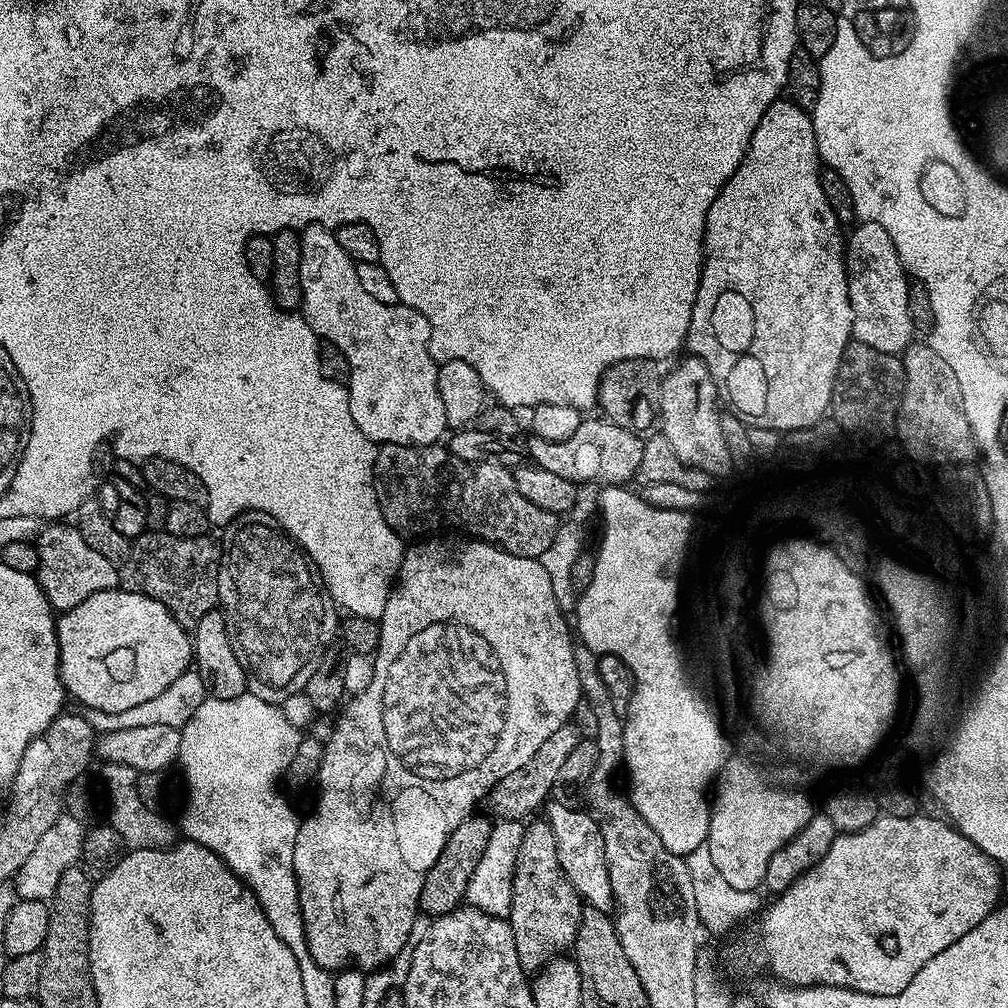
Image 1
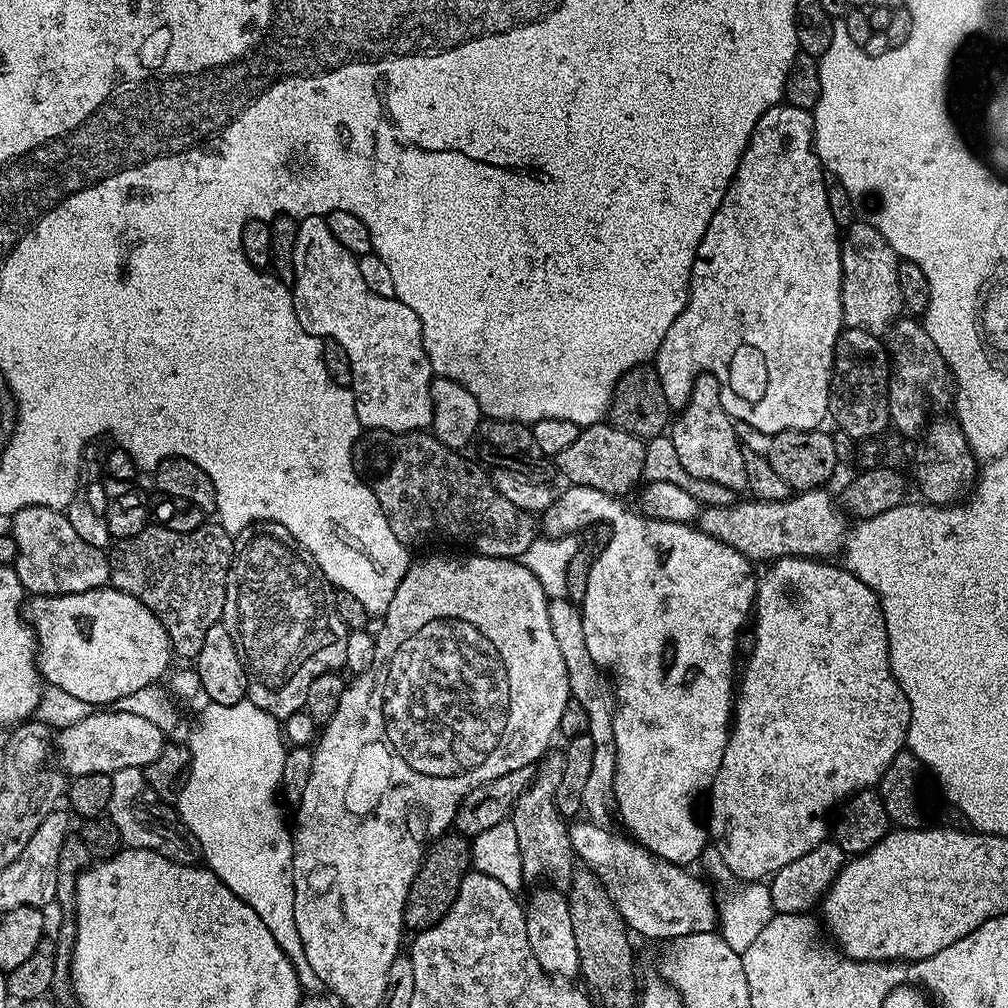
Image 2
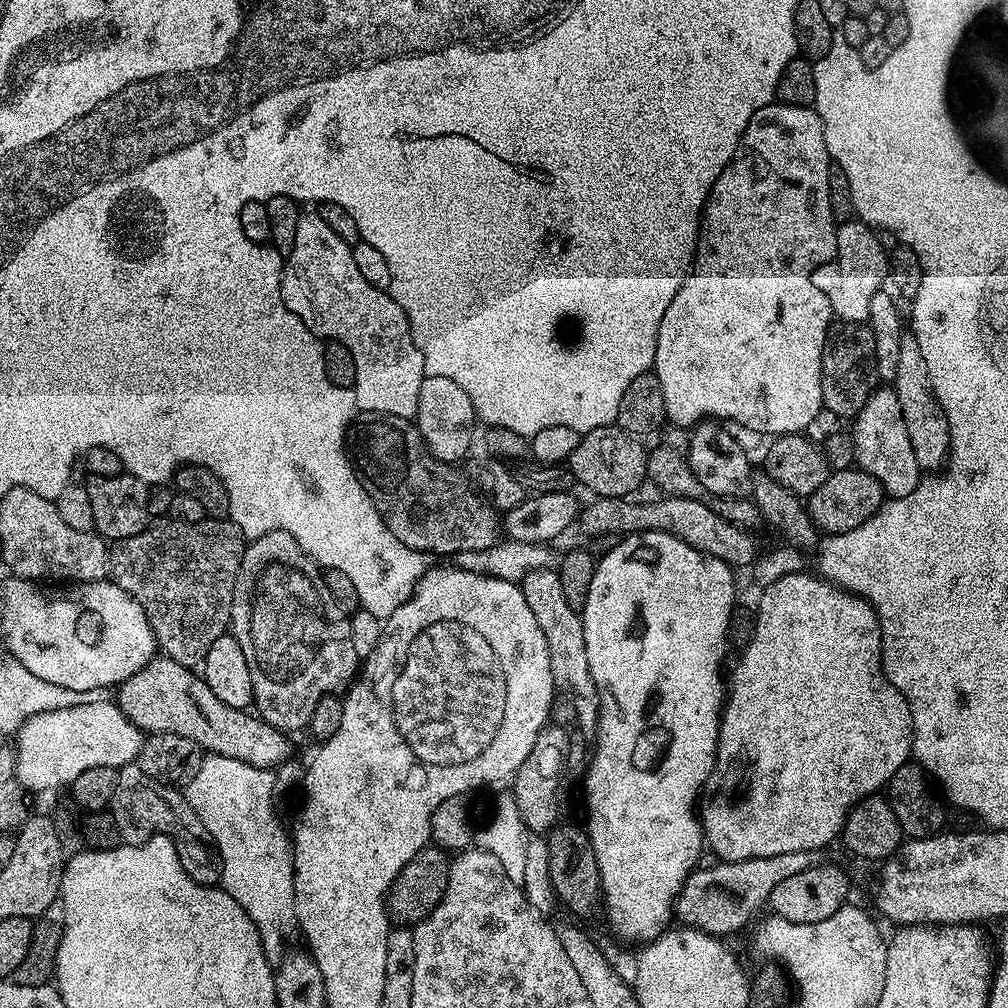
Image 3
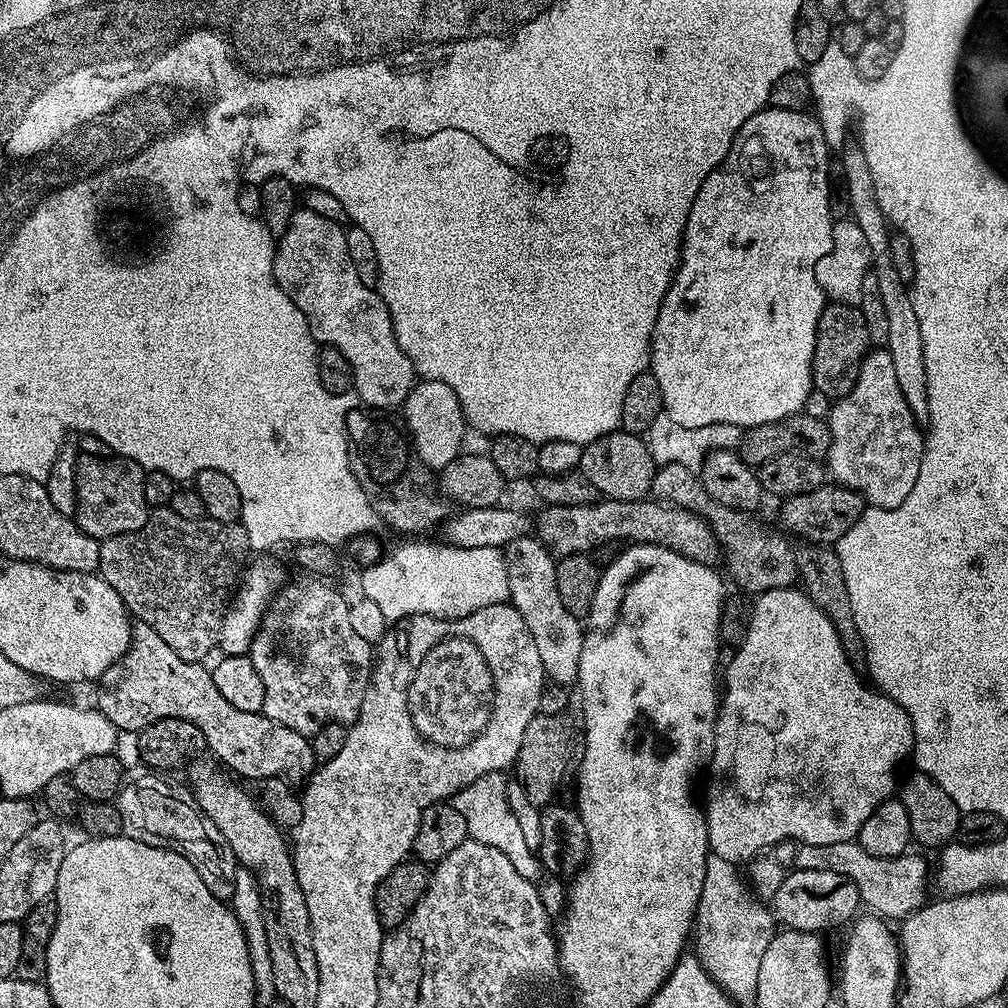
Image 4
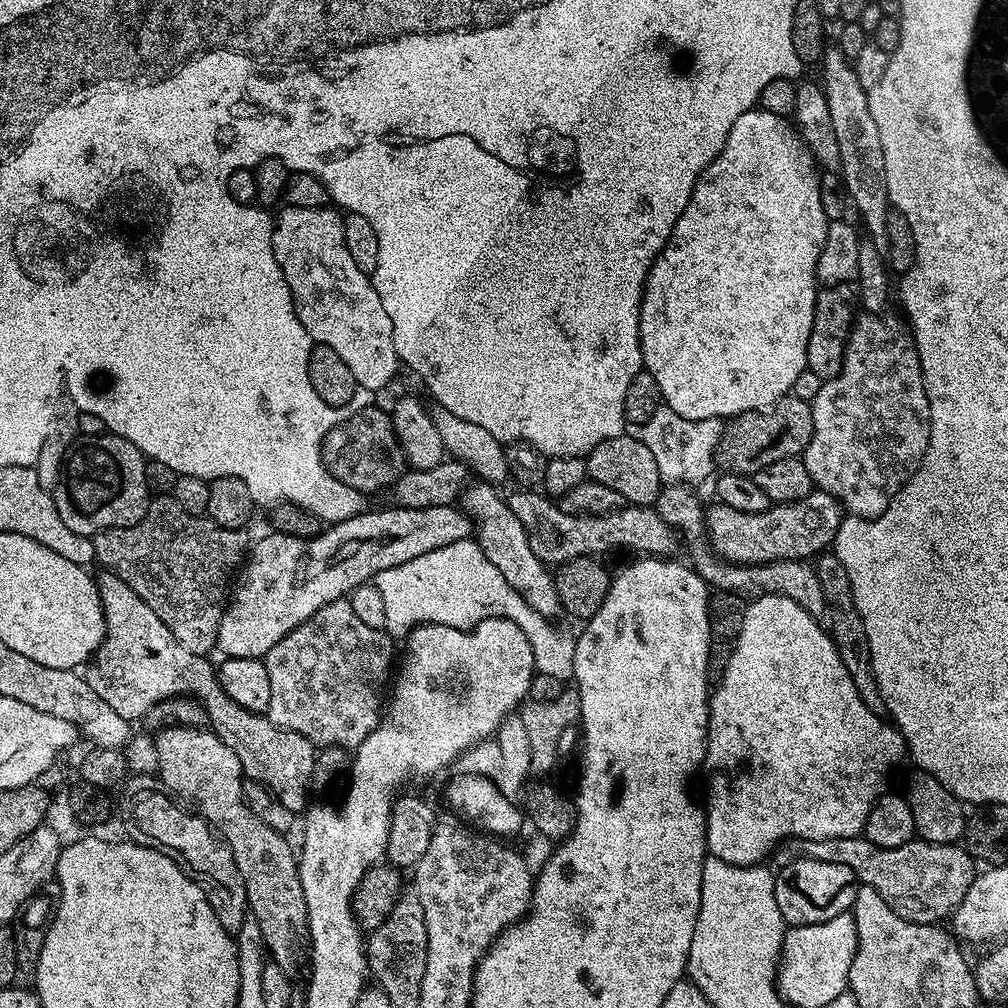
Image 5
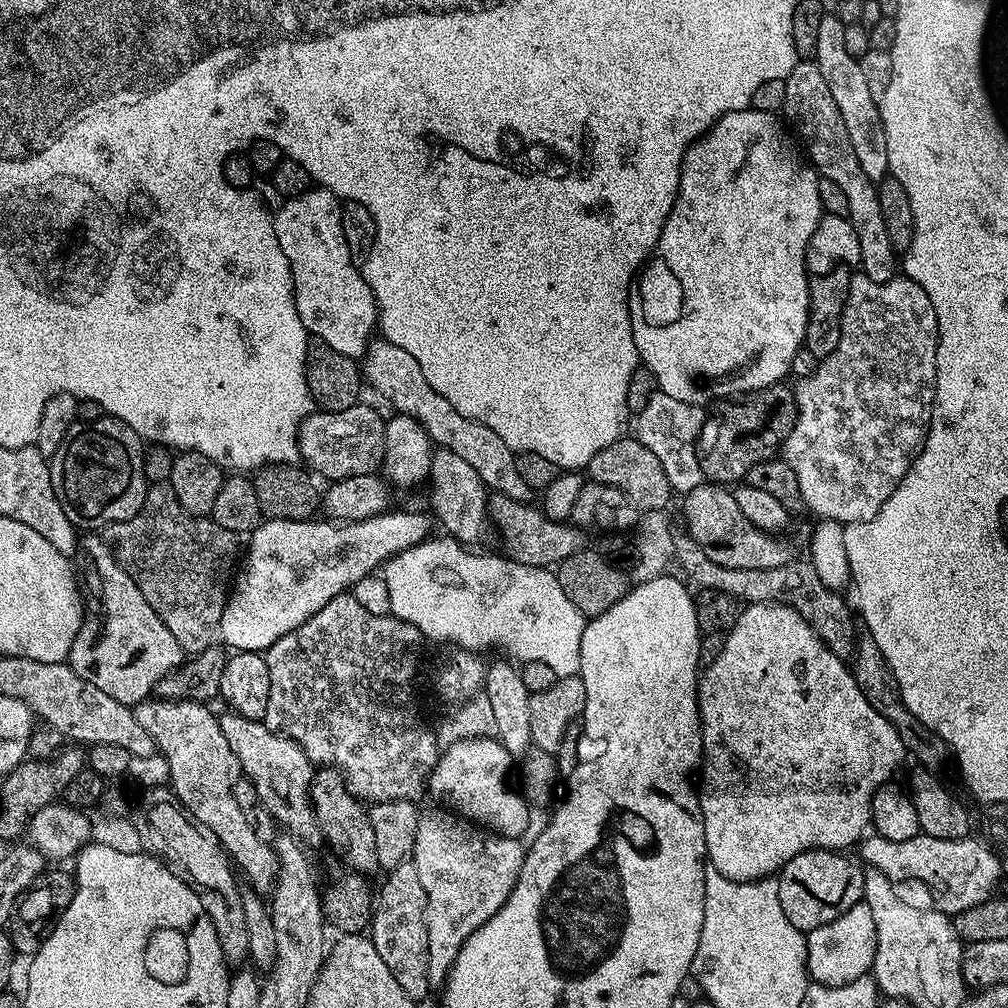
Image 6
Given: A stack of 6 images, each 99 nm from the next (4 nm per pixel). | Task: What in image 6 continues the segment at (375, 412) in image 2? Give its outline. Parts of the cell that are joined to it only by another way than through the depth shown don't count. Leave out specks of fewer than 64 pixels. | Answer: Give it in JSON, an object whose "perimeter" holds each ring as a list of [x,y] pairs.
{"perimeter":[[[313,186],[301,196],[287,197],[283,203],[280,209],[275,209],[272,225],[278,246],[282,246],[282,254],[286,254],[290,262],[294,302],[298,318],[302,318],[302,326],[309,337],[330,346],[330,350],[338,350],[338,354],[353,358],[363,357],[378,328],[378,309],[372,287],[365,282],[363,271],[350,258],[350,246],[346,246],[346,234],[342,230],[344,209],[340,197],[329,188]]]}

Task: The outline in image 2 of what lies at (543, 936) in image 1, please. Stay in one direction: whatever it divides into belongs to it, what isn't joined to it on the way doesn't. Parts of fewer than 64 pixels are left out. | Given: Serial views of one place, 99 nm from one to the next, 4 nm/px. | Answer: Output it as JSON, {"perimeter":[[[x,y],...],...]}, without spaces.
{"perimeter":[[[563,751],[545,752],[535,765],[532,785],[520,795],[510,817],[518,834],[518,850],[522,854],[522,874],[525,881],[540,880],[536,882],[547,882],[559,890],[571,885],[574,871],[574,853],[568,837],[569,821],[556,805],[556,791],[558,782],[562,782],[563,765]]]}

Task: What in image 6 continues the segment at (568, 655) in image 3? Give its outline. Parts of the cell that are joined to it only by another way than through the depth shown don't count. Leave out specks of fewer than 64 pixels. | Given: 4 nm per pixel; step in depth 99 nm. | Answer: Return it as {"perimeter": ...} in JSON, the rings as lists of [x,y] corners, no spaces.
{"perimeter":[[[437,447],[432,453],[432,465],[428,474],[430,485],[432,484],[431,515],[452,539],[459,540],[465,546],[476,546],[476,543],[490,532],[488,519],[490,492],[484,487],[482,478],[478,478],[478,470],[474,470],[470,462],[458,458],[458,454],[449,452],[447,448]]]}

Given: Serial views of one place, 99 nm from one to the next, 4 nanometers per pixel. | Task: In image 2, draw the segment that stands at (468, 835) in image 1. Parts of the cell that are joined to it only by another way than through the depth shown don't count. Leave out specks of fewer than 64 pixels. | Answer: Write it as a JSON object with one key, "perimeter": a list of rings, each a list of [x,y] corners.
{"perimeter":[[[444,834],[439,839],[436,845],[433,843],[425,851],[424,861],[420,863],[420,869],[406,898],[404,926],[413,933],[425,932],[448,913],[454,898],[458,898],[458,886],[462,886],[462,878],[466,878],[472,868],[472,846],[469,837]]]}

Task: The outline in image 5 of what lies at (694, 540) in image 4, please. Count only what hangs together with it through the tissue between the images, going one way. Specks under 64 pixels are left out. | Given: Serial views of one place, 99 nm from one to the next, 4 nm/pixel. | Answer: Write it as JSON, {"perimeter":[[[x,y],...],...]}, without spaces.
{"perimeter":[[[516,490],[510,496],[514,518],[522,522],[526,538],[545,566],[559,566],[579,556],[599,557],[599,552],[612,552],[615,548],[629,548],[648,558],[672,558],[682,548],[677,532],[656,513],[652,506],[625,506],[617,512],[601,516],[575,516],[566,514],[555,499],[540,490]]]}

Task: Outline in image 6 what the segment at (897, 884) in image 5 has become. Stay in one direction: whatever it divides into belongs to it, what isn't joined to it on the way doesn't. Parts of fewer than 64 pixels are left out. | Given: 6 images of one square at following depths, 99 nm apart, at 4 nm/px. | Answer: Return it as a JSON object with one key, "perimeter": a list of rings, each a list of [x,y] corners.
{"perimeter":[[[868,834],[859,841],[859,859],[867,867],[882,870],[882,874],[894,882],[917,880],[925,884],[932,891],[931,903],[936,911],[947,912],[949,917],[953,917],[962,910],[970,910],[970,906],[983,904],[995,893],[992,891],[1000,880],[1000,860],[991,852],[993,849],[981,840],[947,840],[921,834],[906,838],[906,842],[890,842],[881,836]]]}

